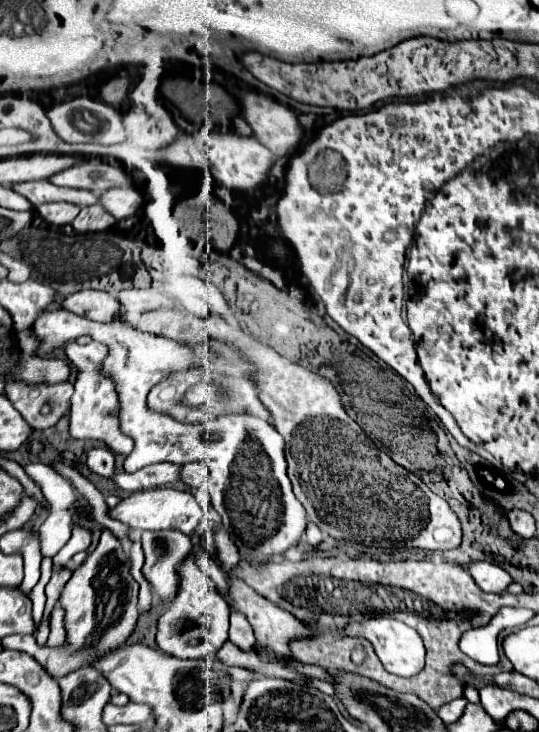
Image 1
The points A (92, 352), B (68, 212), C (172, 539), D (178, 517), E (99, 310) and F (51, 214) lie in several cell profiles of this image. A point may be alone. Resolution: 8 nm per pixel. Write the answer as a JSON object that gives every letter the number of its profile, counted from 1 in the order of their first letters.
{"A":1,"B":2,"C":3,"D":4,"E":5,"F":2}

